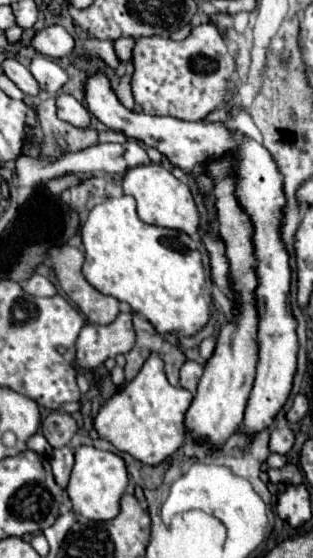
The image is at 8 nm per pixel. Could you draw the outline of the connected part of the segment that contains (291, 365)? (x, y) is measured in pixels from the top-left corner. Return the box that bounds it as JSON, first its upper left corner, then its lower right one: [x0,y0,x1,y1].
[85,72,297,440]

